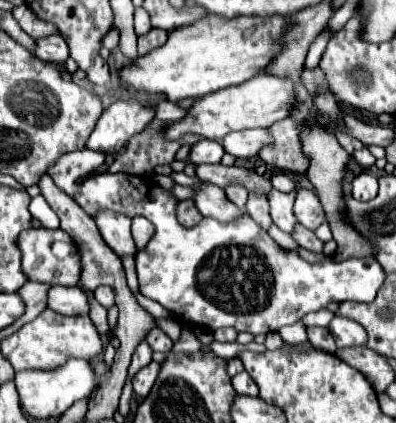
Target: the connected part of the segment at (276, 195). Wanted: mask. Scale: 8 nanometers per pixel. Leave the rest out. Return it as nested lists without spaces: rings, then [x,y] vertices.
[[[274,189],[272,195],[268,197],[272,221],[274,221],[284,233],[292,233],[292,231],[294,231],[294,225],[298,223],[298,221],[296,221],[296,215],[294,215],[294,211],[292,211],[294,199],[296,199],[296,191],[292,191],[292,193],[280,193],[280,191],[276,191],[276,189]]]

